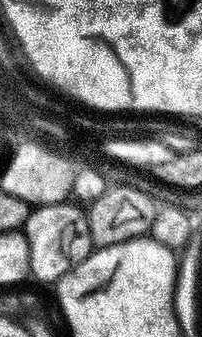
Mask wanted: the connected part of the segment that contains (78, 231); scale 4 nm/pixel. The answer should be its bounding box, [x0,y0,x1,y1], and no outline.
[24,202,95,286]

